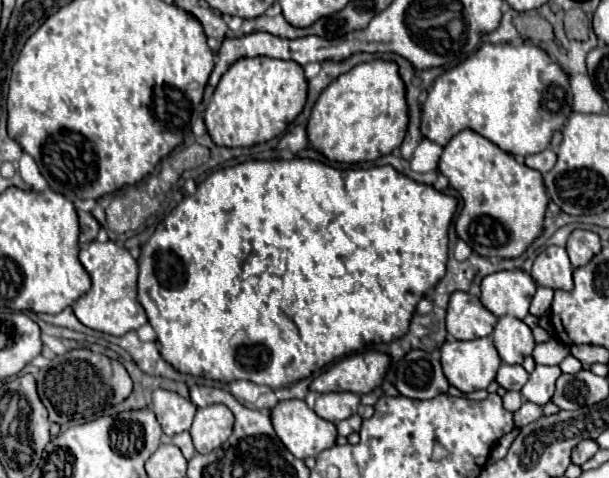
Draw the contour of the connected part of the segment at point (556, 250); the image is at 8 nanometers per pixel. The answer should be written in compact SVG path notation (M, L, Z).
M548 246L544 252L540 252L532 266L532 278L536 284L552 290L572 290L572 264L566 248Z

